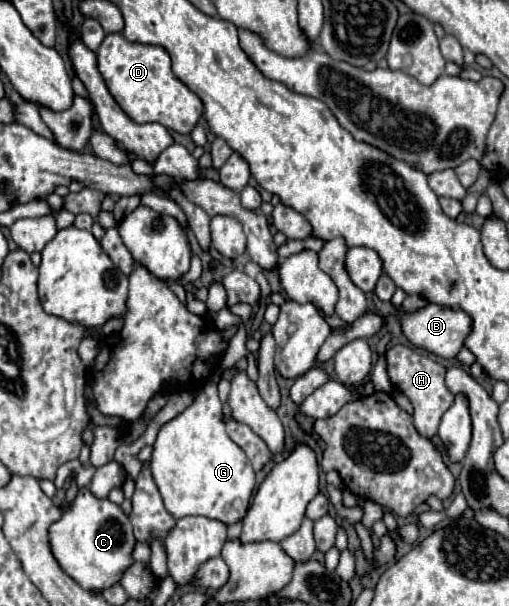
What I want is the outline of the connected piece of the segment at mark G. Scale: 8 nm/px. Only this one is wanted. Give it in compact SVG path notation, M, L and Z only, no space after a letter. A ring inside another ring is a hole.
M209 384L193 404L161 426L149 460L165 508L175 516L207 516L233 524L243 520L255 488L255 470L245 452L227 436L217 386Z

